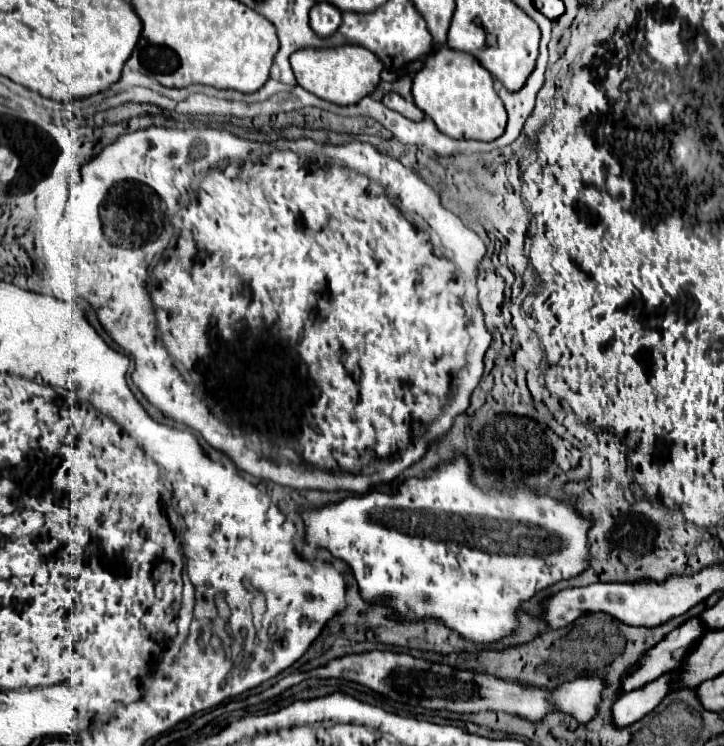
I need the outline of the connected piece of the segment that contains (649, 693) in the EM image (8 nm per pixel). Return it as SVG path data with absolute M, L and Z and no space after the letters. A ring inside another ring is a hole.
M668 672L664 676L660 676L658 680L622 694L614 704L612 704L612 720L614 726L618 728L626 728L634 722L638 722L640 718L644 718L648 712L652 712L660 700L670 692L670 682L676 676L676 672Z

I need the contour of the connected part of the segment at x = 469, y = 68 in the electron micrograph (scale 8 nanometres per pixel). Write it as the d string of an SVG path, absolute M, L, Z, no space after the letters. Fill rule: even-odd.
M442 46L438 52L426 58L424 68L414 76L412 96L416 106L426 116L430 116L438 130L446 132L446 136L490 142L502 136L506 128L506 110L492 84L492 74L482 68L482 64L474 60L474 56ZM452 102L474 102L474 106L470 104L456 108L452 106Z

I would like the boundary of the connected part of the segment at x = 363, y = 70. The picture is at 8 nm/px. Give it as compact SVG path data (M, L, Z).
M344 44L340 48L302 48L290 56L290 64L304 90L338 106L350 106L360 102L364 96L370 96L376 90L384 68L378 56L354 44Z

